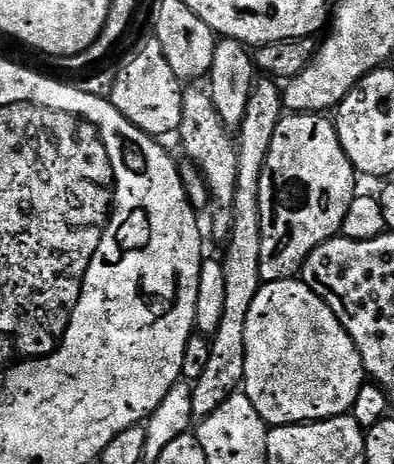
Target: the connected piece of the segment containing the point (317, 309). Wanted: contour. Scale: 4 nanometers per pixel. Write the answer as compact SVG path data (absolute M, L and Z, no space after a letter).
M298 277L262 284L262 288L256 293L256 301L252 301L252 309L248 309L248 325L244 329L244 349L246 350L244 394L252 401L256 413L260 413L260 417L270 427L288 427L296 423L316 423L320 419L335 419L338 415L353 412L356 393L360 393L363 383L367 382L368 379L360 353L356 349L352 337L344 329L344 325L340 325L336 313L332 313L332 309L328 309L325 301L316 297L316 293L312 293L312 289L308 289L308 285Z

